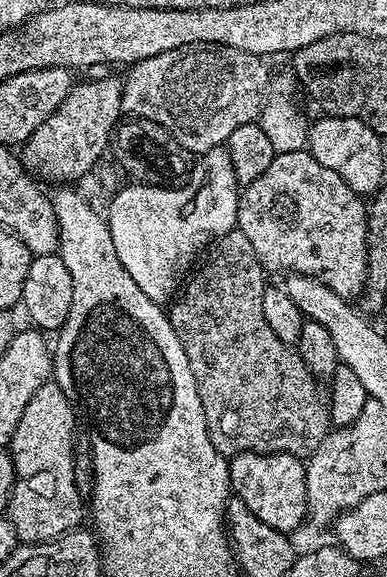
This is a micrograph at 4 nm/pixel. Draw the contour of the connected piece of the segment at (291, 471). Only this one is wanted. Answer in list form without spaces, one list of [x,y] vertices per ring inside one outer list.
[[[237,453],[228,458],[229,483],[232,492],[251,511],[251,515],[259,515],[267,527],[275,527],[275,531],[292,534],[301,524],[306,524],[307,483],[305,482],[306,462],[290,453]]]

